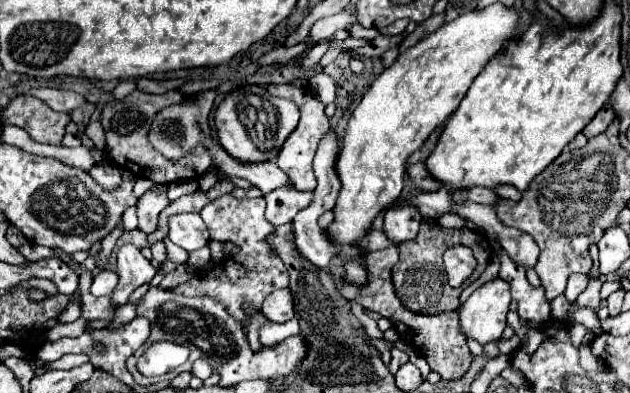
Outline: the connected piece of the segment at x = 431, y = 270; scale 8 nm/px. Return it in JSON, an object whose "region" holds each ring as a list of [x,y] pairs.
{"region":[[[425,218],[421,220],[421,228],[419,228],[419,234],[417,238],[413,240],[407,240],[399,246],[399,262],[393,266],[391,270],[391,280],[393,280],[393,286],[395,286],[395,294],[397,298],[401,300],[401,304],[411,310],[411,312],[417,312],[417,314],[441,314],[441,312],[447,312],[447,310],[457,310],[459,306],[459,294],[463,292],[465,286],[461,288],[451,288],[447,284],[447,274],[443,270],[443,252],[449,248],[449,246],[455,246],[455,244],[465,244],[473,250],[477,262],[479,262],[479,268],[477,272],[473,272],[473,276],[469,278],[469,282],[477,280],[479,274],[485,270],[491,254],[493,254],[493,248],[489,244],[489,240],[477,232],[471,232],[469,228],[461,228],[461,230],[451,230],[451,228],[443,228],[443,226],[431,226],[429,222],[425,222]]]}

